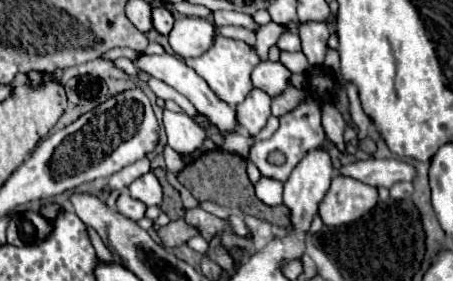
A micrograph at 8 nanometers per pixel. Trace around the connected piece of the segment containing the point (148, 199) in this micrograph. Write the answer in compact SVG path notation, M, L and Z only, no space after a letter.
M146 173L142 175L142 179L136 179L130 185L130 195L148 207L162 203L162 187L154 177L154 173Z

